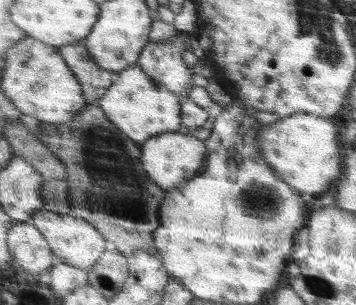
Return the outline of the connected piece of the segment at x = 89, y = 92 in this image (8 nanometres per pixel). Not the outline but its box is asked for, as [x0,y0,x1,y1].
[61,41,120,106]

